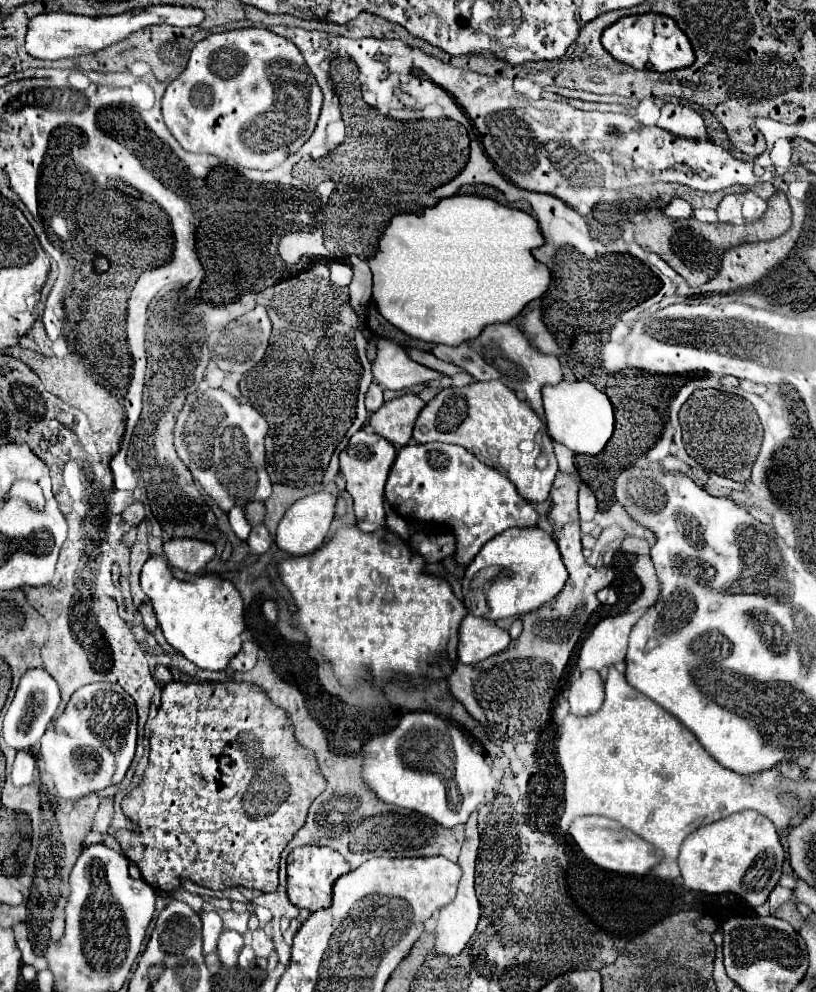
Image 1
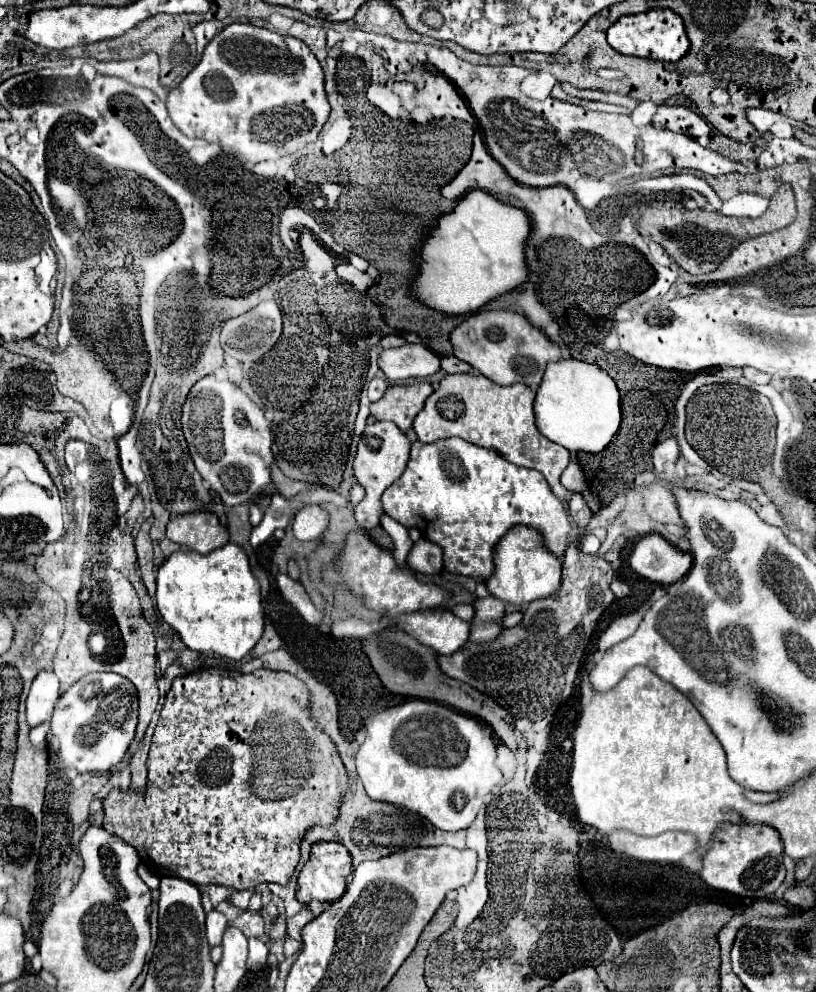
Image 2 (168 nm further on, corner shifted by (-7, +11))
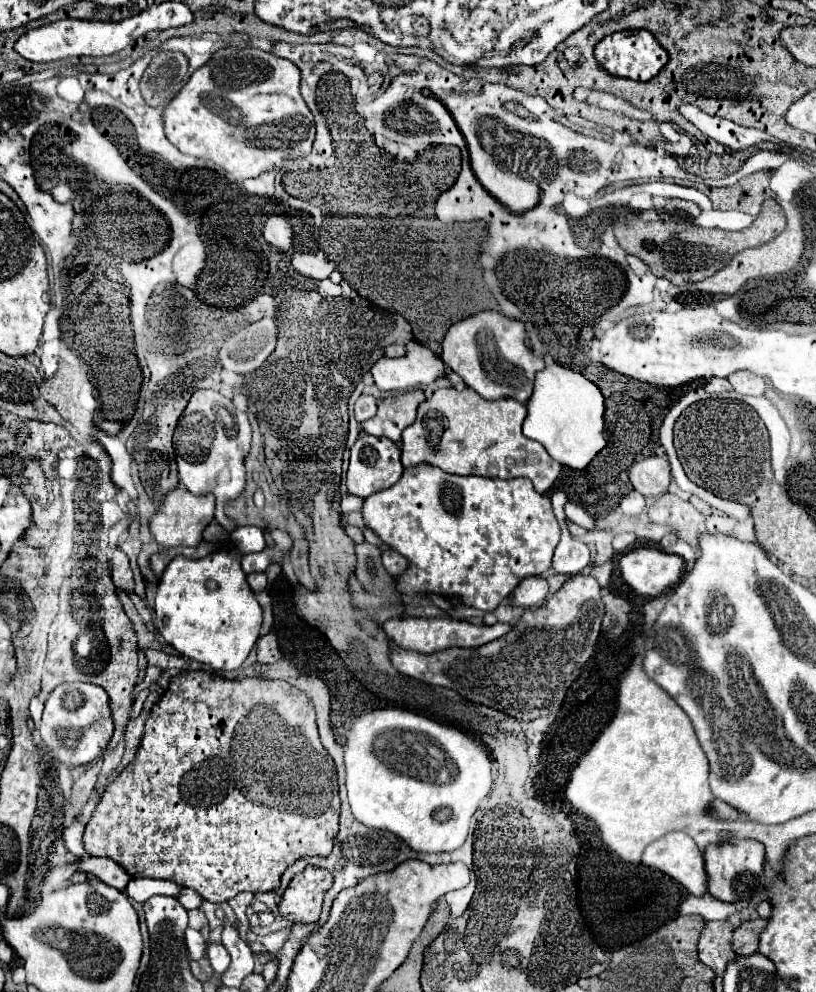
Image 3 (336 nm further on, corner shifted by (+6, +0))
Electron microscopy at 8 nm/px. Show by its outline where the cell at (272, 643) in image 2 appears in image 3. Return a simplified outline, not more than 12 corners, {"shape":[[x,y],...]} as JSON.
{"shape":[[267,634],[257,642],[257,660],[273,664],[281,660],[275,634]]}

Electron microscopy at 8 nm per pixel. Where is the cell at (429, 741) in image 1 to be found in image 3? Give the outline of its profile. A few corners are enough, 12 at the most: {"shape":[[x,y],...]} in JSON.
{"shape":[[401,708],[347,734],[353,816],[453,852],[493,784],[479,740]]}

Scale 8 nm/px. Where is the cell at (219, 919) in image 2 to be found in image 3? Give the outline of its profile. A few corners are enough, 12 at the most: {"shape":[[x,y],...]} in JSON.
{"shape":[[193,928],[185,930],[185,944],[191,960],[205,956],[201,932]]}

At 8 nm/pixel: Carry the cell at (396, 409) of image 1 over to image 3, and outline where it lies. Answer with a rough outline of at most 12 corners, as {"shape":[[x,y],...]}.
{"shape":[[423,390],[389,396],[377,416],[363,422],[367,434],[393,442],[415,422]]}

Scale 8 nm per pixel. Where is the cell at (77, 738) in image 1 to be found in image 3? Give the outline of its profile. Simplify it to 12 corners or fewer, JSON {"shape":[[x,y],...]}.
{"shape":[[59,684],[41,742],[65,764],[103,756],[113,720],[103,688]]}

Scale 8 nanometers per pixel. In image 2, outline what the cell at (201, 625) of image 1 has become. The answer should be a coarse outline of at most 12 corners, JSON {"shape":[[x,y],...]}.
{"shape":[[244,549],[172,553],[156,605],[184,645],[240,661],[264,631]]}

